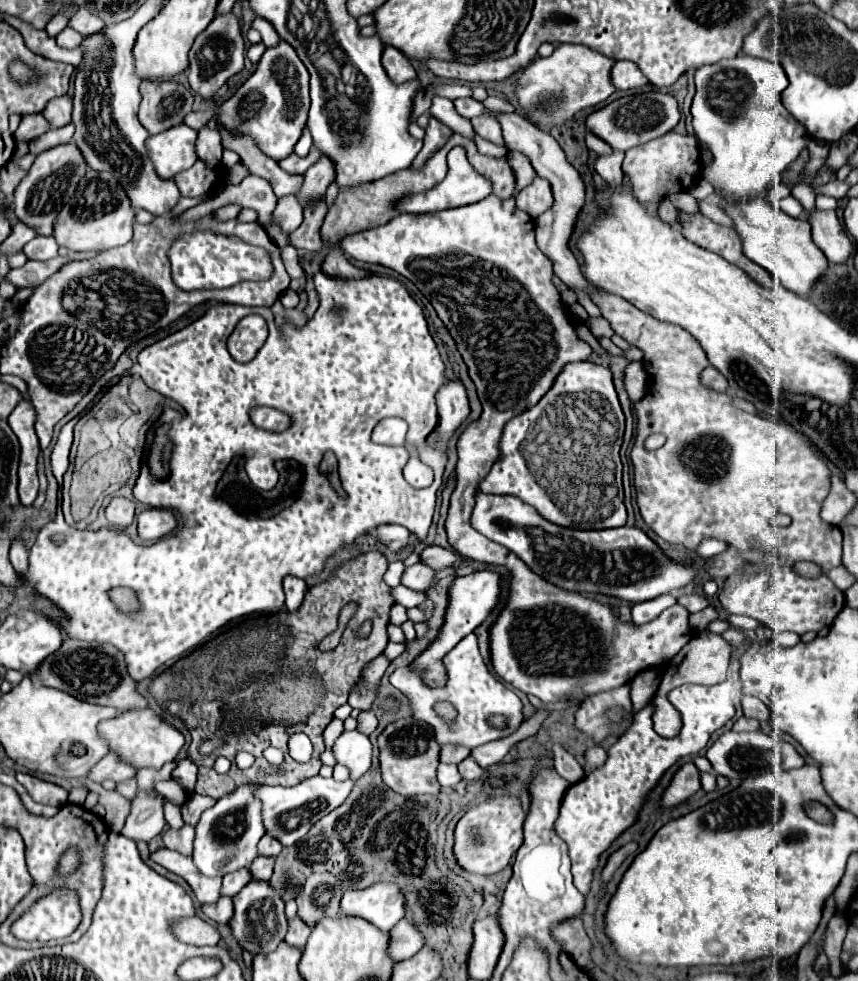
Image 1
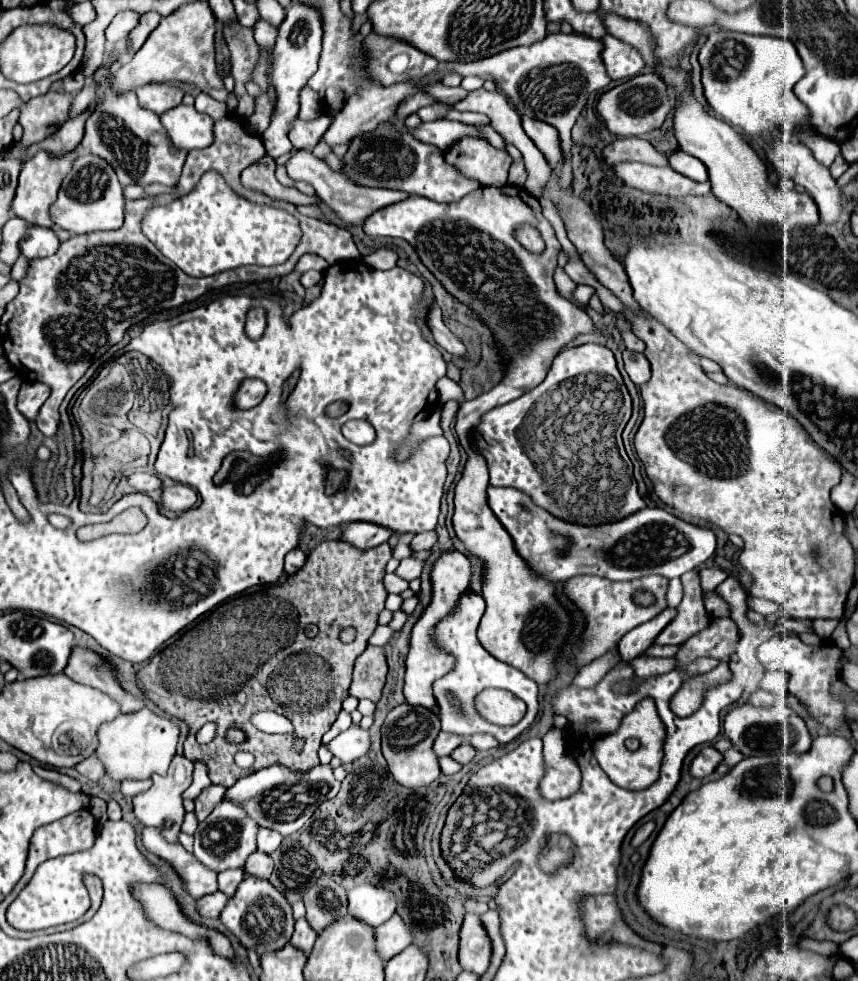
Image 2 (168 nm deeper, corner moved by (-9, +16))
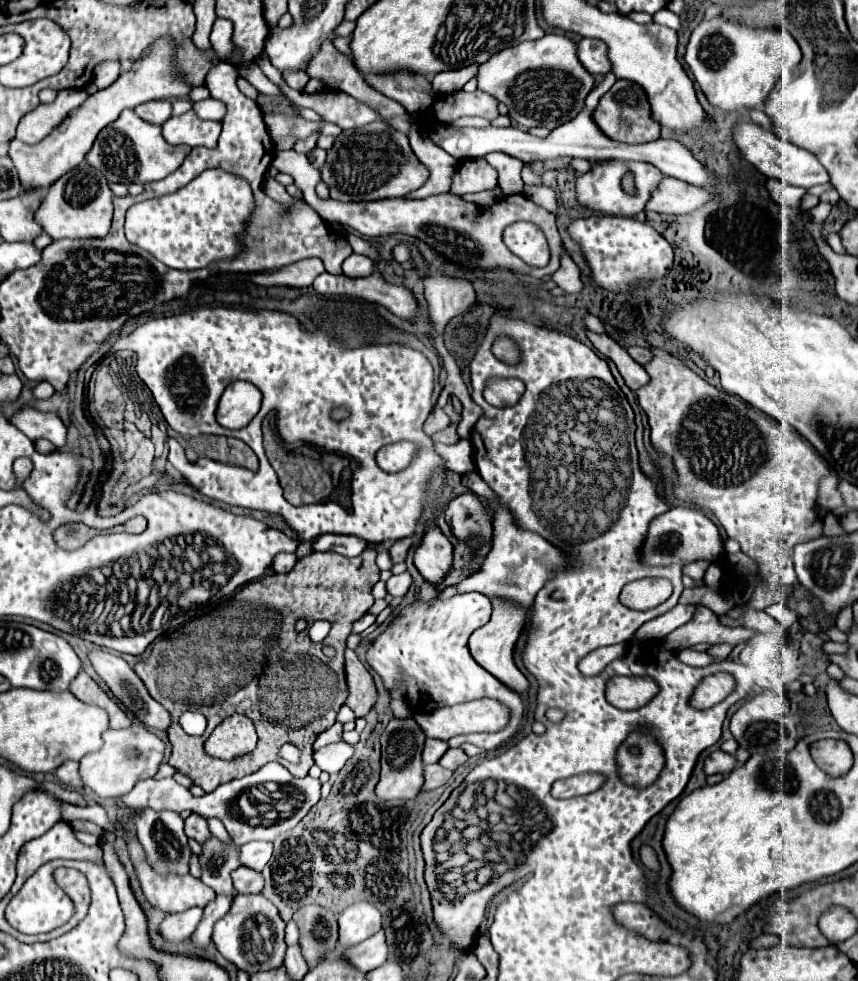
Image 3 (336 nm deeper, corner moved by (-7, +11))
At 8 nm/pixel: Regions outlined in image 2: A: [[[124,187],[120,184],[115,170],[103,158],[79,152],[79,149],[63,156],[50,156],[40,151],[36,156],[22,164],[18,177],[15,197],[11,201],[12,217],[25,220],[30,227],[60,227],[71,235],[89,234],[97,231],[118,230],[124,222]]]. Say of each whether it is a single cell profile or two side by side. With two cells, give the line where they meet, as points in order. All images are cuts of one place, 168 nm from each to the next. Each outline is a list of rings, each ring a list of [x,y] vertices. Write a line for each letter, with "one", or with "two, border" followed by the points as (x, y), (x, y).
A: two, border (79, 152), (63, 177), (58, 187), (56, 198), (48, 209), (50, 220), (55, 225)

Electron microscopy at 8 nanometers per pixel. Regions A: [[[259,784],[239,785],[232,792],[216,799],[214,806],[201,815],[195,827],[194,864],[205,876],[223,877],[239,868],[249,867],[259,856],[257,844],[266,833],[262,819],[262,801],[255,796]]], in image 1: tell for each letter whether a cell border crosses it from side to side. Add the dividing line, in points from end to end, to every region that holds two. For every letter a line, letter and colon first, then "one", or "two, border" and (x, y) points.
A: one

